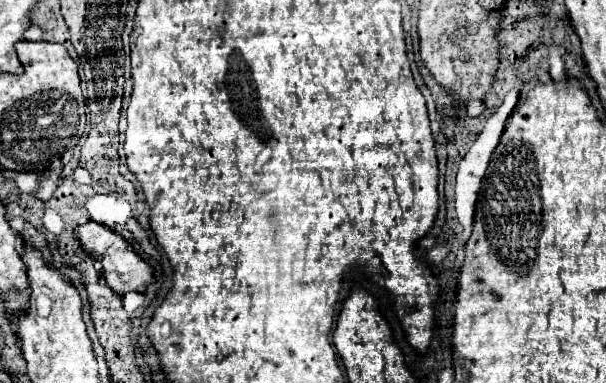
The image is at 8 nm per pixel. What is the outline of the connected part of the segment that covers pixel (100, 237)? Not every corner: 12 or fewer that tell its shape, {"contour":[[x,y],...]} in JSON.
{"contour":[[75,230],[113,292],[141,292],[153,268],[115,230]]}

